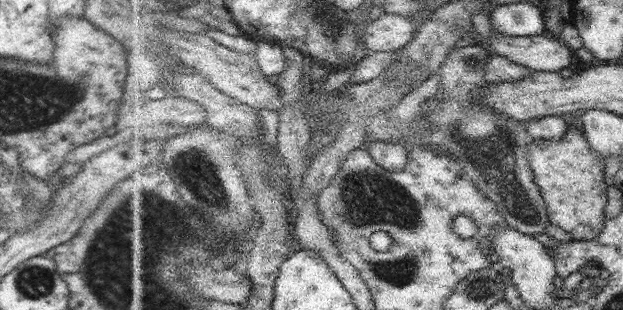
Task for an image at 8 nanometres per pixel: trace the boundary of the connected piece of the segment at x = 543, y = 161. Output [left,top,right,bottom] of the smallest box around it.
[528,127,607,241]

